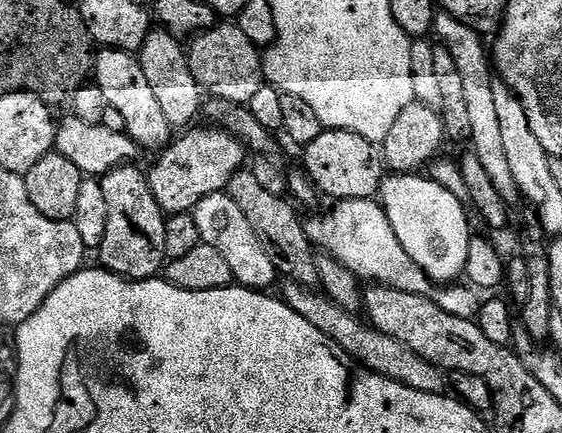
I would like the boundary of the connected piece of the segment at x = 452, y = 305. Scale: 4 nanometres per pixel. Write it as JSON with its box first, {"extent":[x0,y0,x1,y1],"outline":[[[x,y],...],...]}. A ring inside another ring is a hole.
{"extent":[306,199,481,320],"outline":[[[378,199],[340,200],[334,207],[332,212],[306,221],[307,236],[316,249],[344,264],[360,281],[387,284],[409,294],[428,296],[434,304],[441,306],[441,310],[457,318],[475,320],[478,317],[481,300],[480,297],[475,297],[476,289],[463,282],[440,286],[428,277],[425,270],[405,252],[405,247],[397,240],[386,210]]]}

